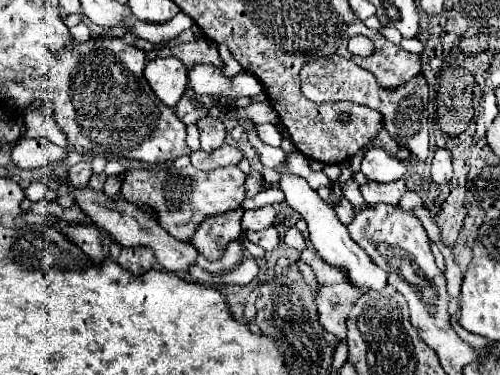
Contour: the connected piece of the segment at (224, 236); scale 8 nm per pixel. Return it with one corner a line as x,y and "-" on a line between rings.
233,210
205,220
201,228
197,228
191,244
207,260
211,262
217,260
219,252
225,252
227,244
235,240
235,236
241,236
241,216
243,216
243,210

